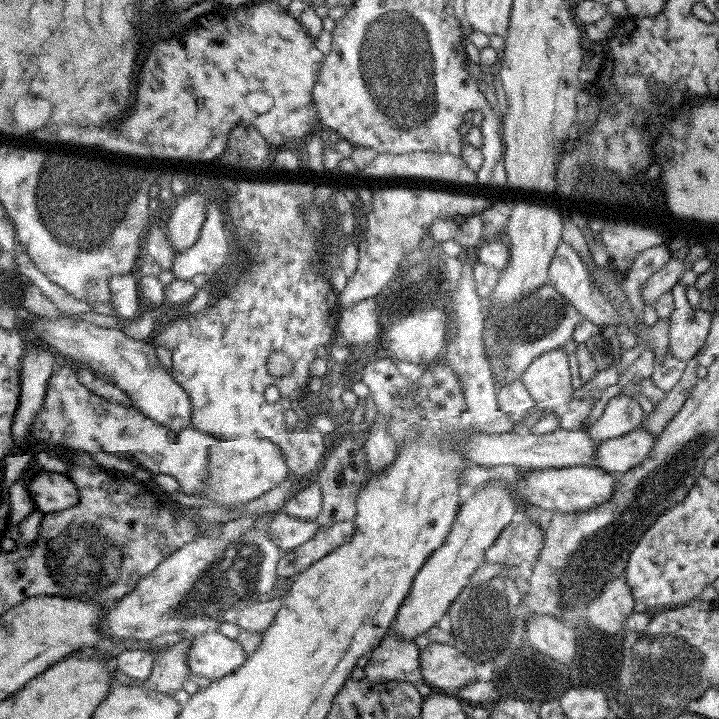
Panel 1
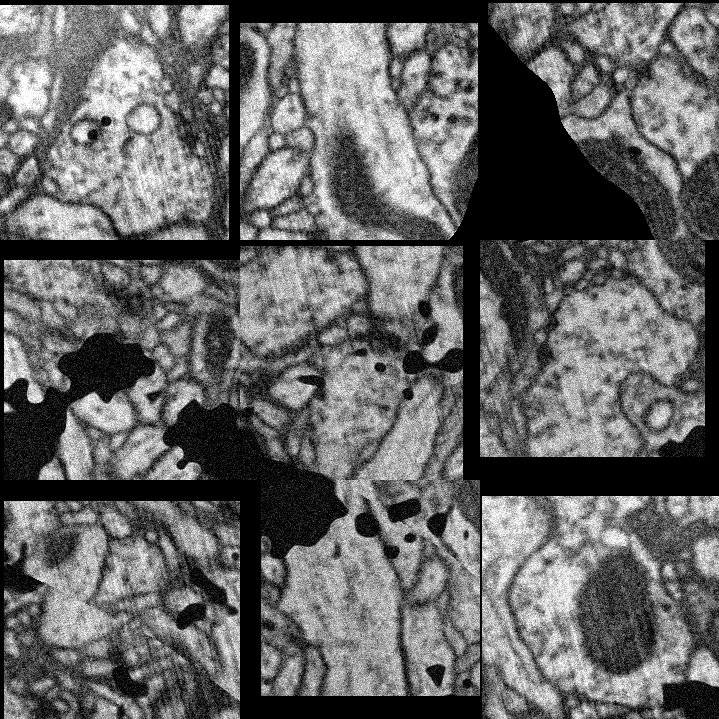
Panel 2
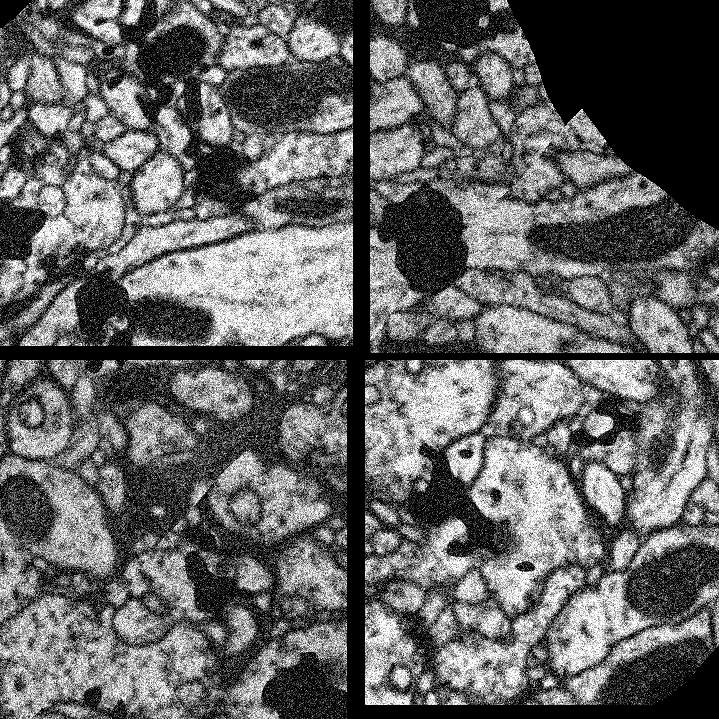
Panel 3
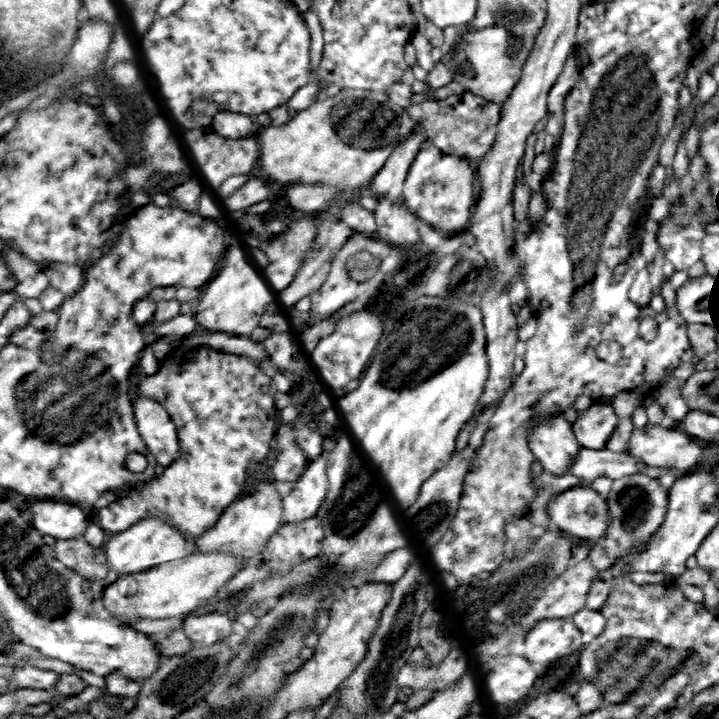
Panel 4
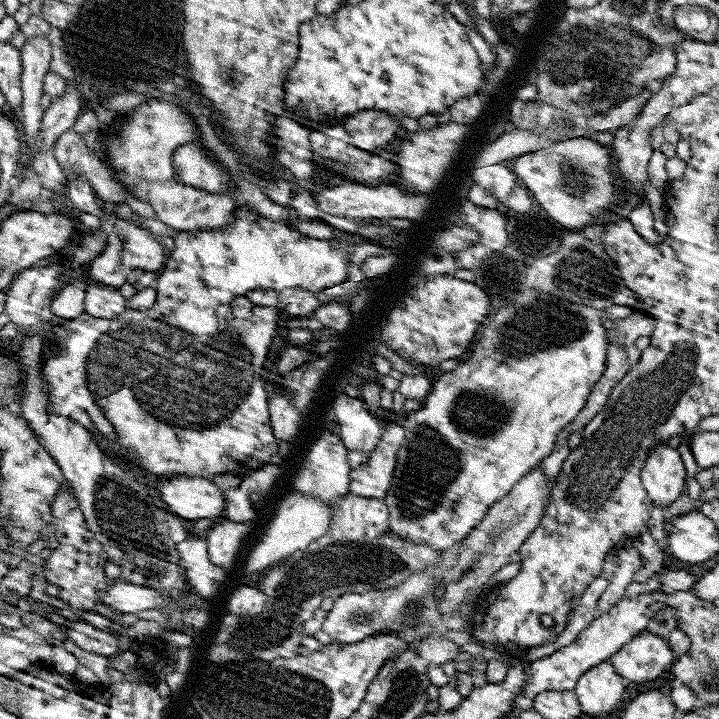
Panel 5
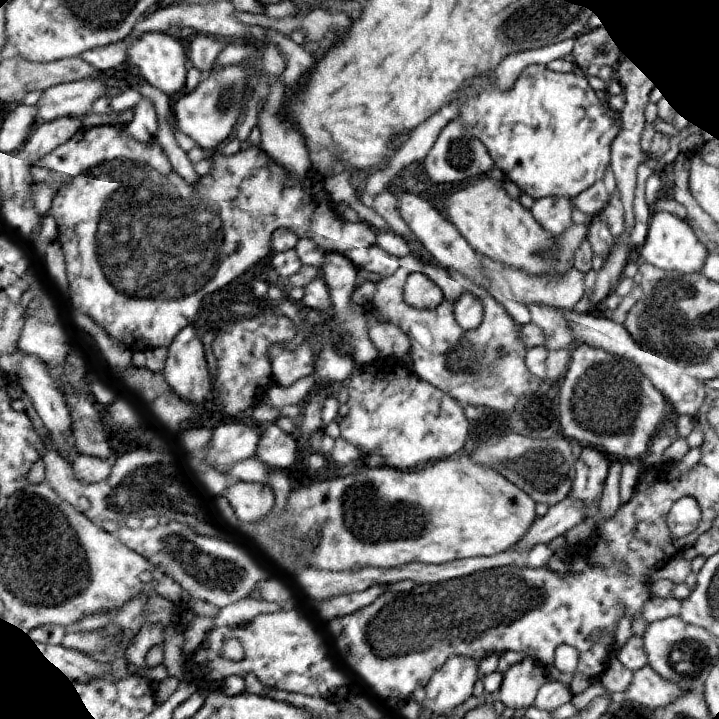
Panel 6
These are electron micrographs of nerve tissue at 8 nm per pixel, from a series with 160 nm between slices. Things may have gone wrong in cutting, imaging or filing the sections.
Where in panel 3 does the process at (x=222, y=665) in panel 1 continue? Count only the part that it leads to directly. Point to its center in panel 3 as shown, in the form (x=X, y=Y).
(x=672, y=435)

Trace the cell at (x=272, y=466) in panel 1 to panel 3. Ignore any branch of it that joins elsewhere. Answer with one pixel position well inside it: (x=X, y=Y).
(x=533, y=393)

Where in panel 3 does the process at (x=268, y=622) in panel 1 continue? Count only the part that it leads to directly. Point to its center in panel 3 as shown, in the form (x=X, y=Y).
(x=590, y=291)

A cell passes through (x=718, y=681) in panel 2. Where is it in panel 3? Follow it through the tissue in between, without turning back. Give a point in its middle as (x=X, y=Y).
(x=404, y=596)

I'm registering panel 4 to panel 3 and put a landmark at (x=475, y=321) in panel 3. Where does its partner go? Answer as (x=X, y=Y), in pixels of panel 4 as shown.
(x=266, y=519)

